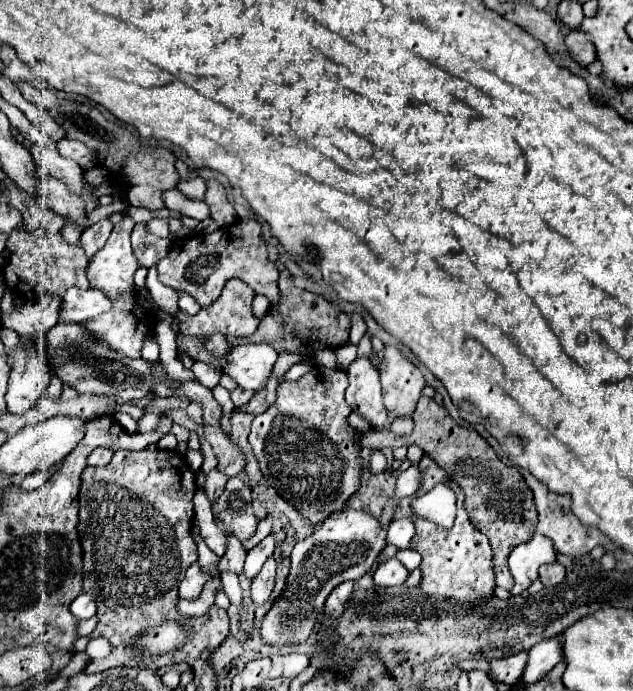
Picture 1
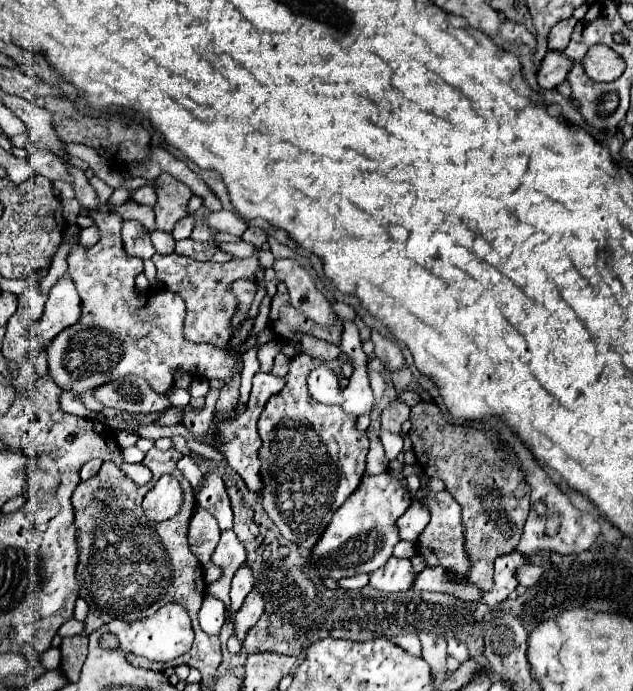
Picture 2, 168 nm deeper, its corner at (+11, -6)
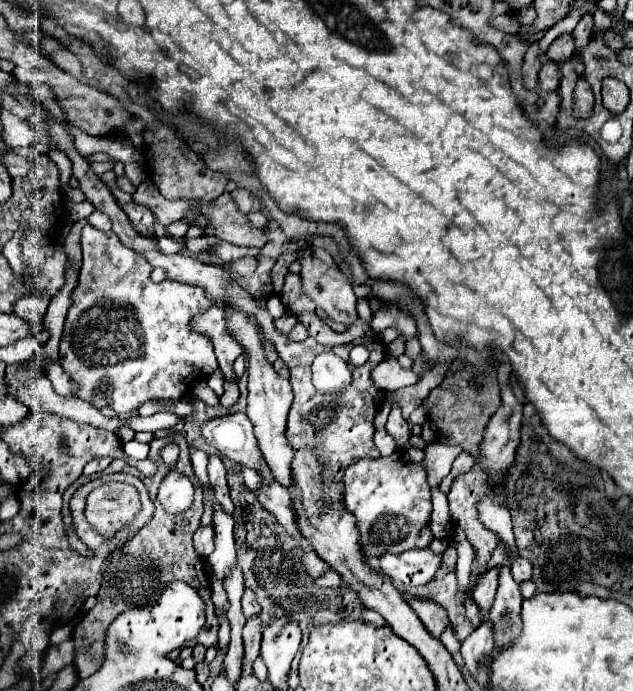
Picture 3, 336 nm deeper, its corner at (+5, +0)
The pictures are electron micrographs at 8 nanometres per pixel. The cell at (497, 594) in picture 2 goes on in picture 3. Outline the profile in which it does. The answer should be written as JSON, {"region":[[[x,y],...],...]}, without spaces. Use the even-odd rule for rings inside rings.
{"region":[[[493,567],[481,575],[481,579],[477,581],[477,585],[473,589],[473,599],[481,607],[481,611],[491,609],[491,605],[495,601],[497,587],[499,587],[499,569]]]}

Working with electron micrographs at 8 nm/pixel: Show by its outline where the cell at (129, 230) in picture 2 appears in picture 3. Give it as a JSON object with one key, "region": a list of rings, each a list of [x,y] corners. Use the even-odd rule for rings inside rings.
{"region":[[[125,203],[121,205],[123,211],[127,213],[127,217],[131,219],[133,227],[143,235],[143,237],[155,237],[153,235],[153,225],[155,225],[155,215],[151,209],[137,205],[137,203]]]}

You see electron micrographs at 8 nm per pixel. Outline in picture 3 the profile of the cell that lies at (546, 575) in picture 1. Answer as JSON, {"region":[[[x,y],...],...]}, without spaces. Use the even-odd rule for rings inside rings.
{"region":[[[517,557],[513,563],[511,563],[511,575],[517,583],[521,581],[529,581],[531,575],[533,575],[533,565],[529,559],[525,557]]]}

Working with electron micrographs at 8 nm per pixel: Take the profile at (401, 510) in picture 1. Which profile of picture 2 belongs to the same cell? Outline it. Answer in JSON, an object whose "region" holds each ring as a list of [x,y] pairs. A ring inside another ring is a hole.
{"region":[[[445,489],[441,493],[427,491],[427,497],[423,499],[423,505],[431,509],[431,521],[425,527],[425,531],[419,537],[419,553],[429,553],[425,559],[429,565],[443,565],[451,573],[465,577],[469,571],[469,559],[465,553],[465,537],[463,537],[463,527],[461,527],[461,507],[455,503],[451,493]]]}

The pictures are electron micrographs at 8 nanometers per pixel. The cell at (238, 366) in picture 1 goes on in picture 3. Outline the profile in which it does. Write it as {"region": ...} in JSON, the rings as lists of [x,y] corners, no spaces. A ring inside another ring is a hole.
{"region":[[[85,225],[81,231],[81,249],[83,267],[79,271],[79,283],[71,293],[73,303],[67,313],[59,345],[59,363],[77,383],[75,395],[79,399],[91,401],[97,409],[111,407],[115,413],[125,415],[137,411],[137,407],[147,399],[179,399],[179,393],[189,393],[191,385],[199,377],[207,377],[219,369],[211,341],[203,335],[191,333],[189,329],[193,309],[203,309],[205,301],[209,301],[203,289],[169,279],[167,283],[153,283],[149,277],[153,267],[141,253],[125,247],[115,233],[99,233],[91,225]],[[95,305],[113,305],[117,311],[91,311]]]}

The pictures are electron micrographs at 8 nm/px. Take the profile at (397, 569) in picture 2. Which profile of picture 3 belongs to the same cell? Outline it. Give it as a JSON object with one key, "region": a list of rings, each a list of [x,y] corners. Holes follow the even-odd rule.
{"region":[[[411,549],[399,555],[387,553],[381,557],[381,569],[395,583],[409,587],[421,587],[431,581],[441,567],[441,555],[431,553],[429,549]]]}

